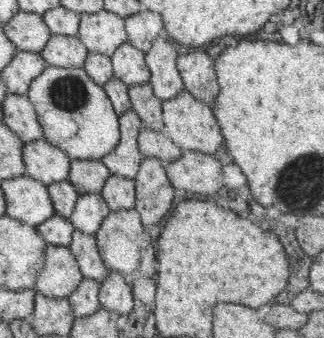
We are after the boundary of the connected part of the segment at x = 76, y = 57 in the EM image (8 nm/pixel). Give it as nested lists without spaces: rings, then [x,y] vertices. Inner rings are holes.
[[[51,34],[40,55],[50,66],[83,68],[88,52],[86,45],[77,36]]]

